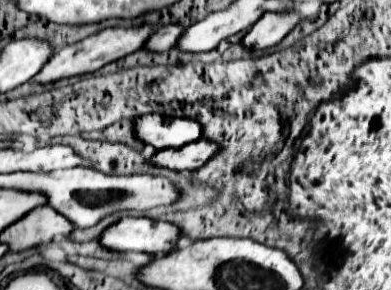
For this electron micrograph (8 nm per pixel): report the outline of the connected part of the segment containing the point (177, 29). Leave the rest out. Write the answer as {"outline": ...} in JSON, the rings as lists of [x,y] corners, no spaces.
{"outline":[[[170,23],[170,25],[158,27],[158,31],[152,33],[150,41],[146,41],[144,47],[150,51],[168,51],[178,43],[178,39],[184,35],[184,31],[186,31],[186,27],[180,23]]]}

